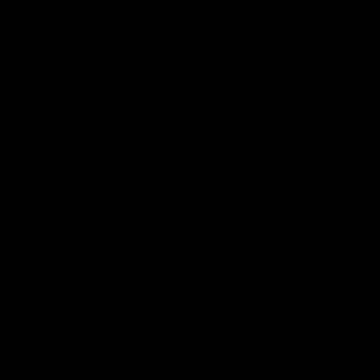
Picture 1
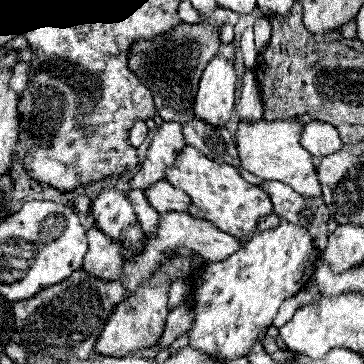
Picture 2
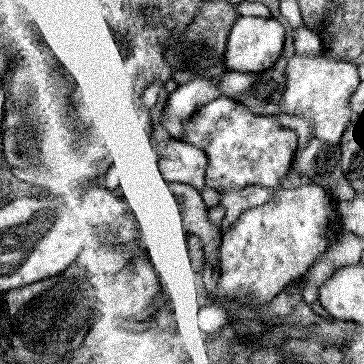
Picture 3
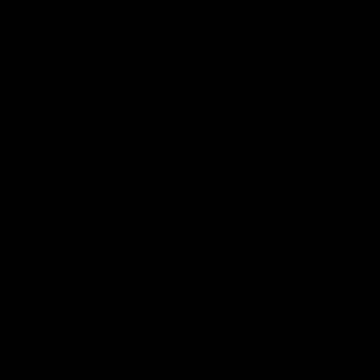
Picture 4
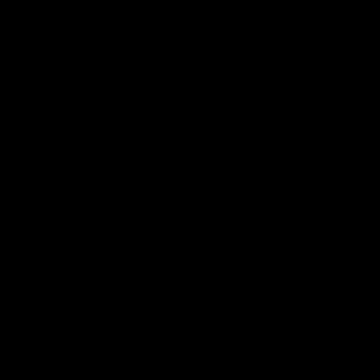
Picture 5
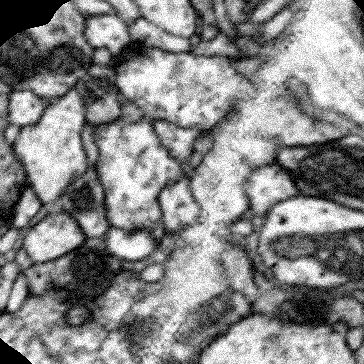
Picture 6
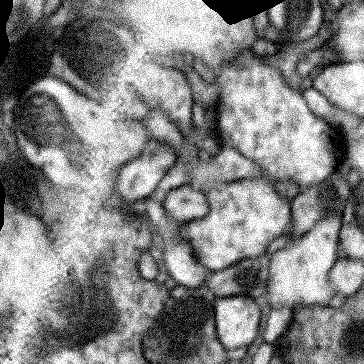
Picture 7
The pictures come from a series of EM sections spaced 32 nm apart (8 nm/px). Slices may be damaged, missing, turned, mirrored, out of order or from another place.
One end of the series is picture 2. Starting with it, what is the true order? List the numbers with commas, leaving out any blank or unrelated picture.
2, 7, 6, 3

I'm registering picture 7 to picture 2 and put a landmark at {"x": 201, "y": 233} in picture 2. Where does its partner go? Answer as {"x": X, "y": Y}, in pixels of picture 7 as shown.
{"x": 217, "y": 176}

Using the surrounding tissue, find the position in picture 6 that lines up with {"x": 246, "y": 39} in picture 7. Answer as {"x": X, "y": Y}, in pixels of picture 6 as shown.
{"x": 269, "y": 52}

